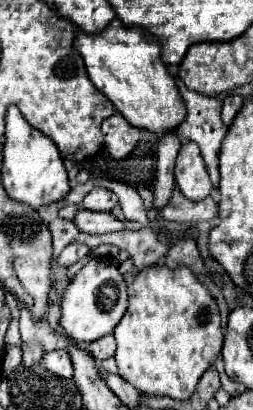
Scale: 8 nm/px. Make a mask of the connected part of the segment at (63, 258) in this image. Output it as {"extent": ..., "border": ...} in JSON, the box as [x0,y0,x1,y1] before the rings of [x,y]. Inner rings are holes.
{"extent":[57,242,89,266],"border":[[[71,242],[71,244],[69,244],[69,246],[65,246],[65,250],[59,254],[57,262],[59,262],[61,266],[71,266],[71,264],[75,264],[77,260],[81,260],[87,252],[89,252],[89,248],[87,248],[85,244]]]}

